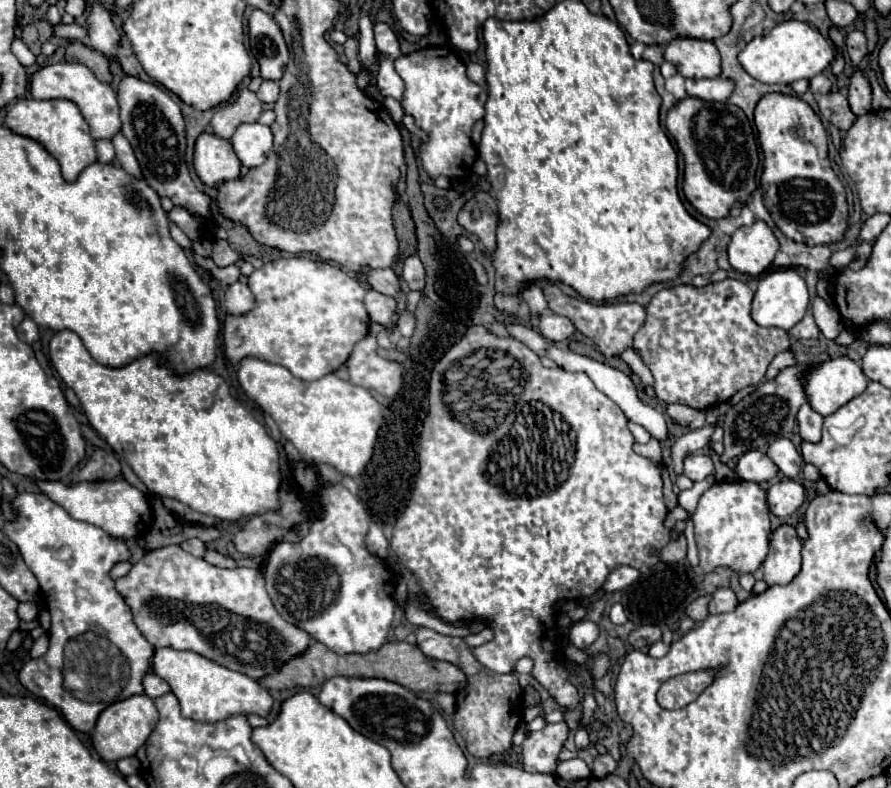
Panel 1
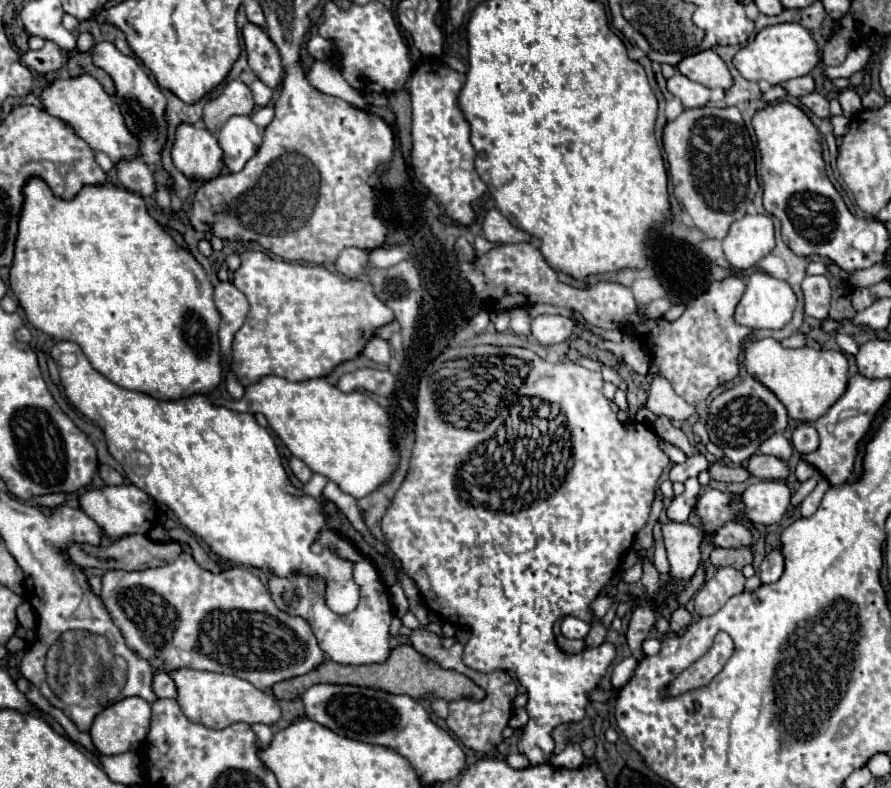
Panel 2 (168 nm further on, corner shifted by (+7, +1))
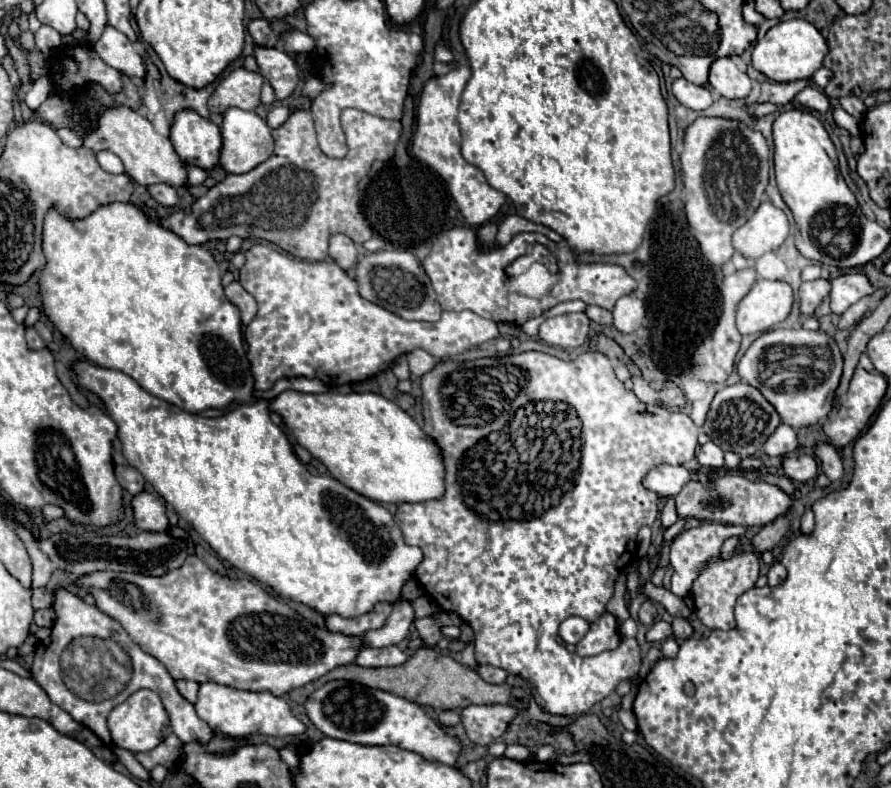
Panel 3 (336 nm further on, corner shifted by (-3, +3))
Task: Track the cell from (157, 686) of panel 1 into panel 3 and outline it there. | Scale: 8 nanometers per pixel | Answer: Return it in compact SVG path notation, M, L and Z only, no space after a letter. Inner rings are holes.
M178 680L176 686L178 686L178 692L180 692L188 702L192 702L192 704L196 702L196 698L198 698L198 688L200 688L198 682L192 682L192 680Z

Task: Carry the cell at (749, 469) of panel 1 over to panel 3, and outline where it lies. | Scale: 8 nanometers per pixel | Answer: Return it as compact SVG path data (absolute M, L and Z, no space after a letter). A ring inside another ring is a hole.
M792 456L782 462L784 472L790 480L808 482L818 474L818 462L814 456Z

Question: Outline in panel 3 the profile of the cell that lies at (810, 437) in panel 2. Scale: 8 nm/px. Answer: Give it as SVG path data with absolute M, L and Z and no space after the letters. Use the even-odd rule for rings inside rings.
M818 444L816 446L816 456L820 460L820 466L824 470L824 474L834 482L834 480L840 480L844 470L842 470L842 460L840 456L836 454L836 450L828 444Z

